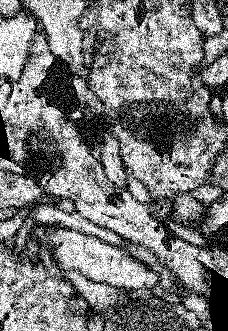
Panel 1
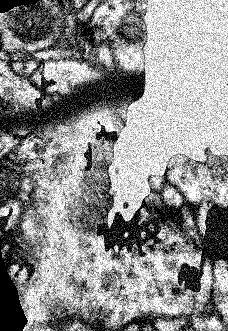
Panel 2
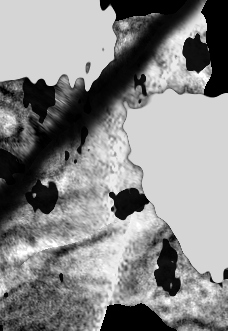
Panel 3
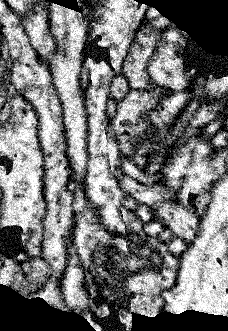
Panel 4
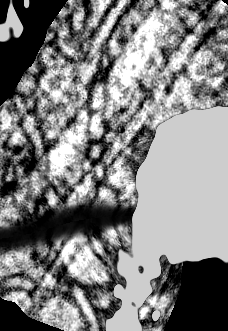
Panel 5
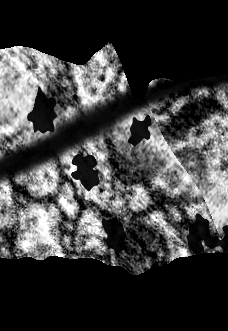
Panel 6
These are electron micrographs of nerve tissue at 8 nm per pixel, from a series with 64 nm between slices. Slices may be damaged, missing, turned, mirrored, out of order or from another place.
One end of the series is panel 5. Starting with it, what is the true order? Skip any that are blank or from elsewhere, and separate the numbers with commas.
5, 2, 6, 1, 3, 4

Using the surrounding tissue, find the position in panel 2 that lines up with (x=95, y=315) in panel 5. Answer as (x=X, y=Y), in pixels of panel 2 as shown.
(x=14, y=56)

